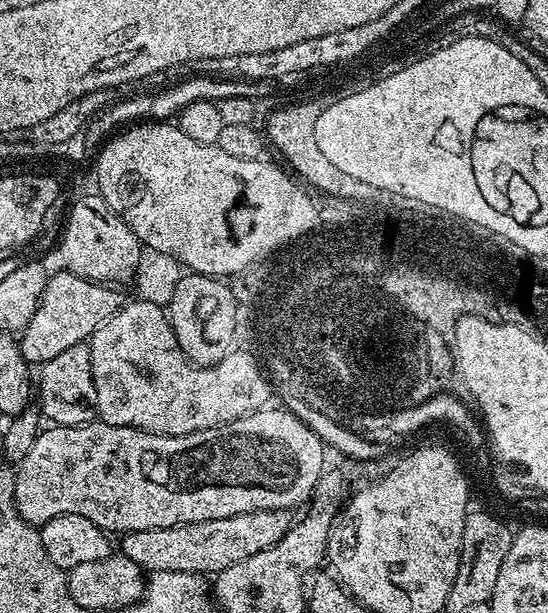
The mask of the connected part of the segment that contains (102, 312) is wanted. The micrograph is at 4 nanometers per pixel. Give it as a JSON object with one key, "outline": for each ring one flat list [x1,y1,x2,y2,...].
{"outline":[[71,269,63,270,57,275,49,274,42,297,22,328,22,345,29,364,42,365,50,357,62,353,62,349,85,342,92,330,121,306,122,299,108,288,111,286,77,275]]}

